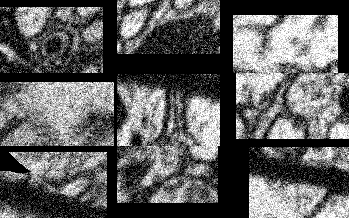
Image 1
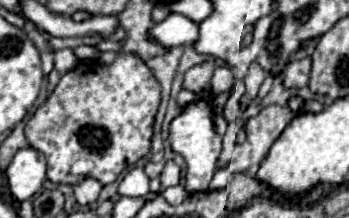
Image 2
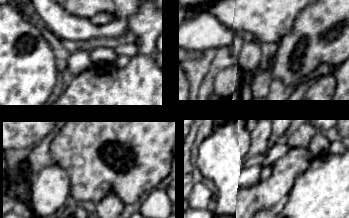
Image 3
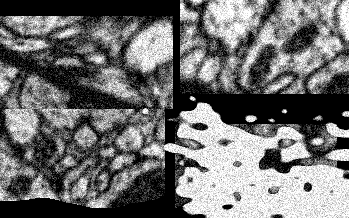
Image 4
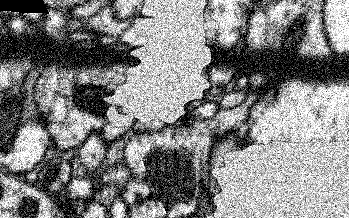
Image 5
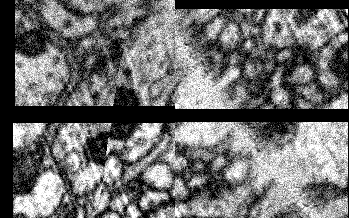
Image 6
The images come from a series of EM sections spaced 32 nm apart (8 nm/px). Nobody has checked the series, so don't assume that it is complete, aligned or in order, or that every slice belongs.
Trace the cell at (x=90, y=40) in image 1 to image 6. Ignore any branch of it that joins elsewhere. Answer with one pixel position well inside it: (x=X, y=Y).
(x=110, y=172)

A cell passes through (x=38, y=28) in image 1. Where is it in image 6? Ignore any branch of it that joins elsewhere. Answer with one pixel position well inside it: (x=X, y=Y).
(x=46, y=195)

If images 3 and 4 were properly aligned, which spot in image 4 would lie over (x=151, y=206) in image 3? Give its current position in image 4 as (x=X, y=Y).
(x=125, y=140)

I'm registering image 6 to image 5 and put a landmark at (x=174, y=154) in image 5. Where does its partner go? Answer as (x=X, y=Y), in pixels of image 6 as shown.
(x=207, y=216)

